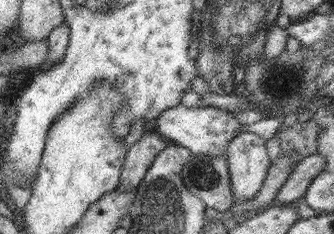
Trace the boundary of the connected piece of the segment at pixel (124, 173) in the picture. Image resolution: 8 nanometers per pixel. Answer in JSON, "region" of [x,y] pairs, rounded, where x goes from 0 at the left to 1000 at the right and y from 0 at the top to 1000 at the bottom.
{"region":[[[443,543],[428,585],[377,641],[350,791],[353,816],[365,825],[383,808],[401,808],[422,778],[443,709],[458,697],[461,671],[500,620],[503,603]]]}

